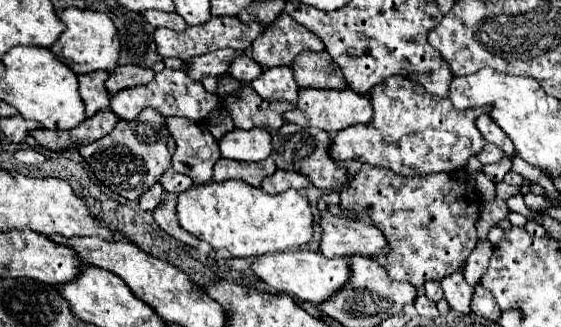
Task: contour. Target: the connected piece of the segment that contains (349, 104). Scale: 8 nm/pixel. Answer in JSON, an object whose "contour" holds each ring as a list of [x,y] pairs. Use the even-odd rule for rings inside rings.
{"contour":[[[301,88],[299,90],[299,102],[297,108],[285,114],[287,122],[293,122],[297,126],[309,128],[321,128],[335,136],[339,130],[353,126],[353,124],[367,124],[373,118],[373,108],[369,102],[369,96],[361,96],[351,88],[345,90],[313,90],[313,88]]]}

